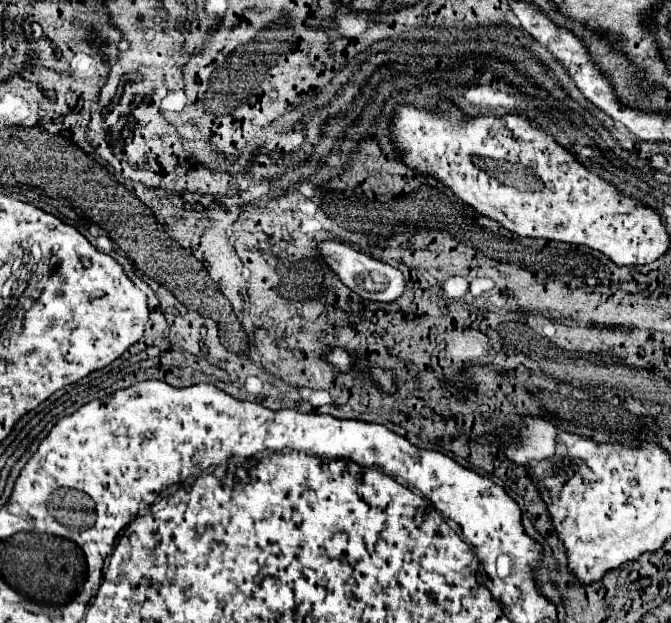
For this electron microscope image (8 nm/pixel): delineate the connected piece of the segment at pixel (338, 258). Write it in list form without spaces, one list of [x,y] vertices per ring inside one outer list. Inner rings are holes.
[[[324,240],[322,244],[316,246],[318,256],[324,260],[324,264],[340,278],[340,282],[344,286],[348,286],[350,290],[354,290],[358,296],[366,298],[366,300],[378,300],[378,302],[394,302],[402,292],[404,292],[404,276],[400,270],[396,270],[394,266],[370,258],[358,250],[354,250],[352,246],[344,244],[344,242],[336,242],[336,240]]]

